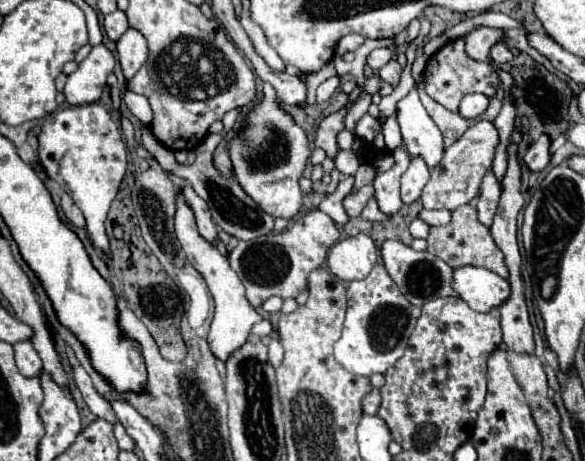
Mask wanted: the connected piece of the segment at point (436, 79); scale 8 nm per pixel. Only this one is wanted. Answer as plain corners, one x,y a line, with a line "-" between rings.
453,39
447,45
443,45
427,61
425,73
423,73
423,83
425,83
425,91
431,99
435,99
445,109
455,113
459,109
459,103
461,103
463,95
467,95
467,93
483,93
483,95
491,97
499,87
499,77
497,77
497,71
487,61
479,63
479,61
473,61
465,55
463,39

